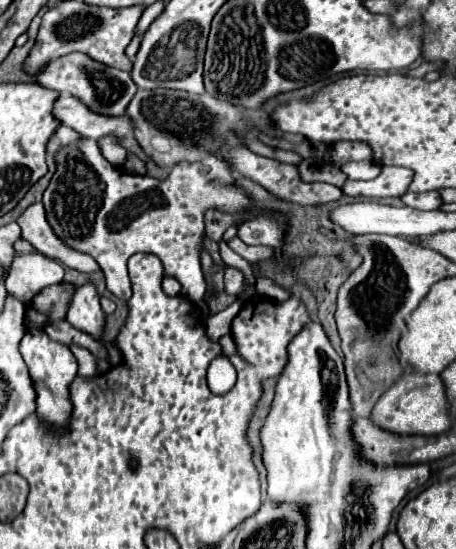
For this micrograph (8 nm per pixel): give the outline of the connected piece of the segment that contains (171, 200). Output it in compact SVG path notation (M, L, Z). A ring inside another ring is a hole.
M79 138L77 142L63 146L55 154L57 170L43 192L43 206L47 214L47 222L51 224L57 238L63 240L69 248L89 254L97 260L101 272L105 274L107 288L117 298L131 298L131 282L127 271L129 258L140 252L155 254L165 266L165 276L177 278L182 286L181 293L191 301L202 301L206 293L206 281L199 262L201 240L203 240L204 213L207 208L219 208L227 212L237 212L241 206L249 206L251 200L243 188L233 186L233 176L229 164L217 156L209 156L199 160L197 164L177 162L167 180L155 180L151 176L125 174L125 170L109 164L95 140Z

